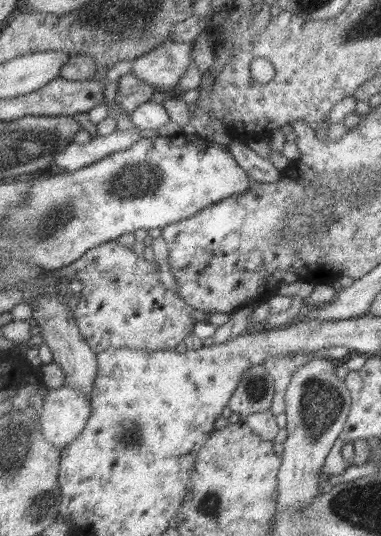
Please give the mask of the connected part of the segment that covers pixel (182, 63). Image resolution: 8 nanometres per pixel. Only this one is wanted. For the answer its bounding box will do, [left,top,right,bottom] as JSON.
[128,42,193,93]

